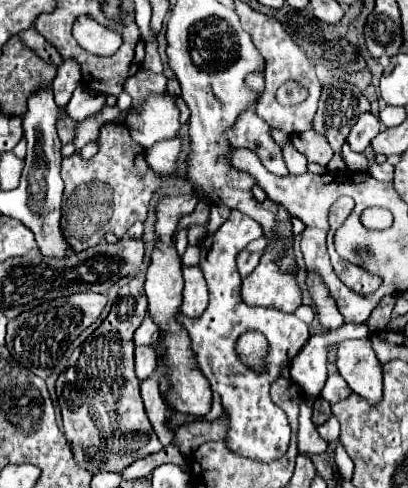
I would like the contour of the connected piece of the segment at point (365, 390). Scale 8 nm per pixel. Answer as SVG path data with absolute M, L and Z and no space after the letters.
M369 337L341 341L337 345L335 365L355 393L365 395L365 399L373 405L381 399L381 363L373 353Z

